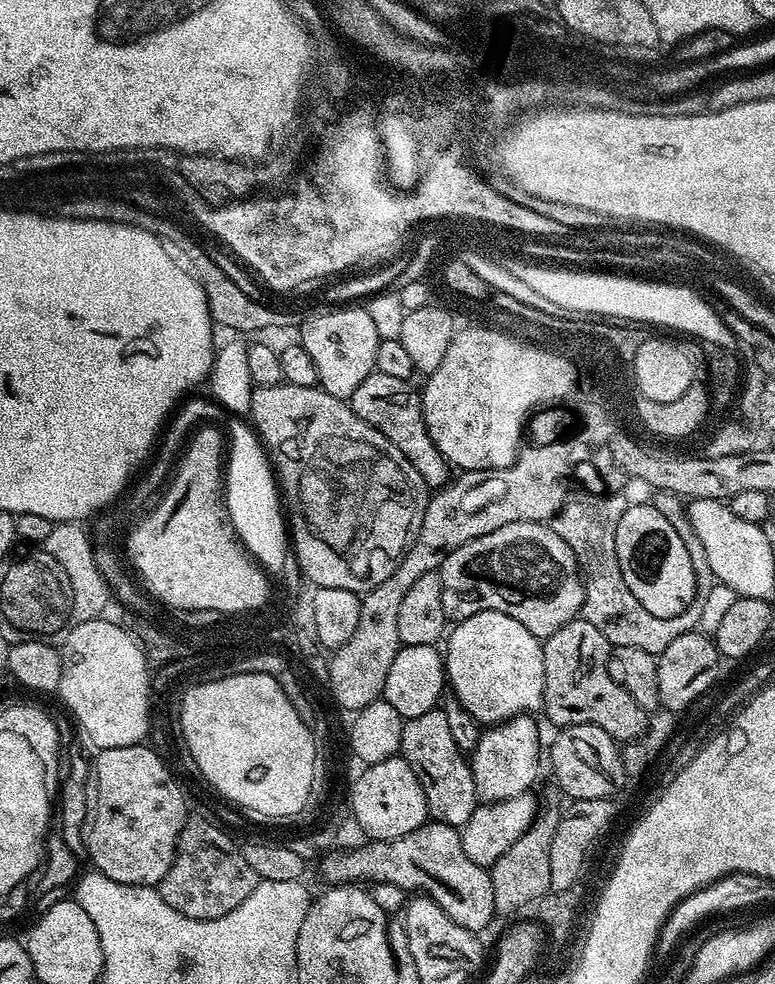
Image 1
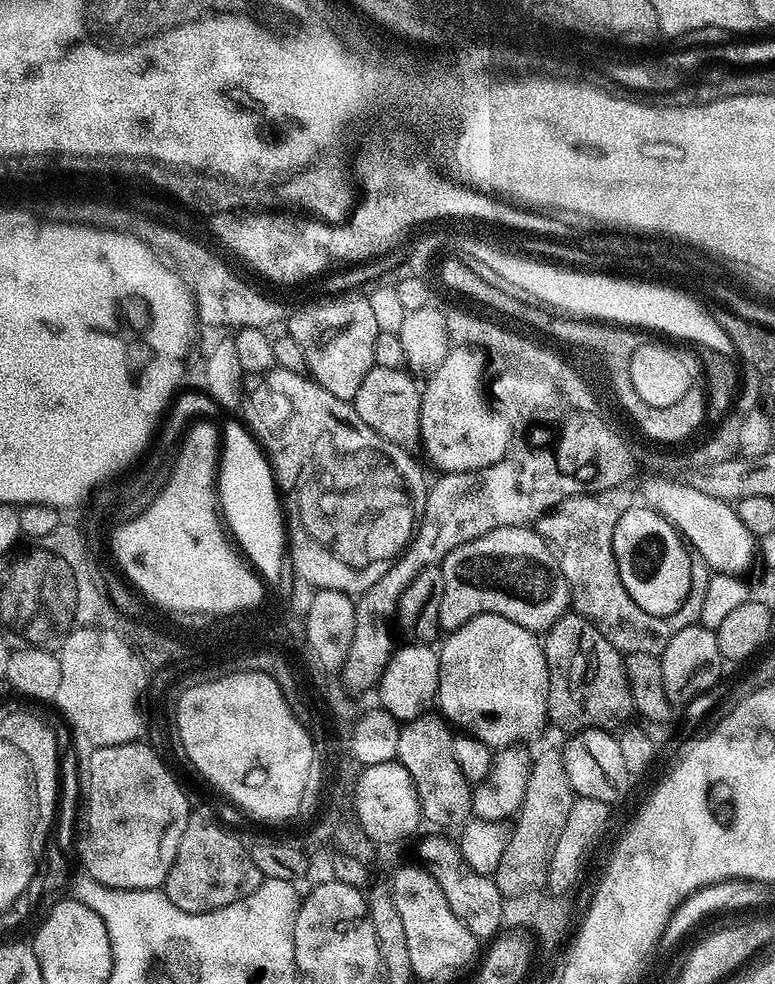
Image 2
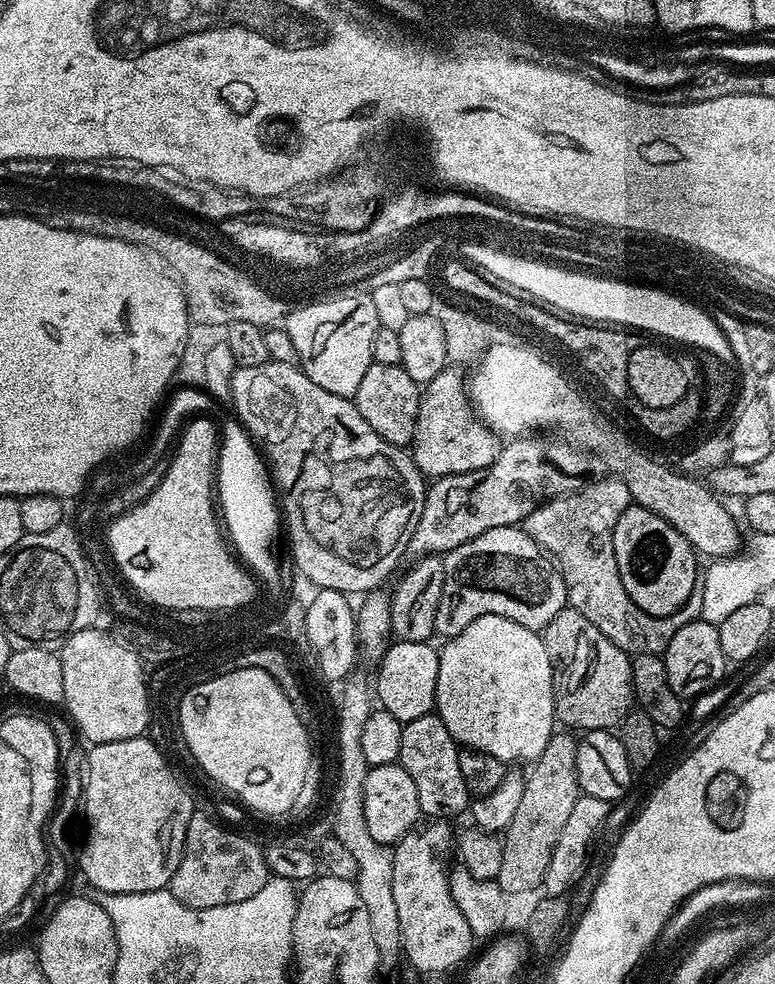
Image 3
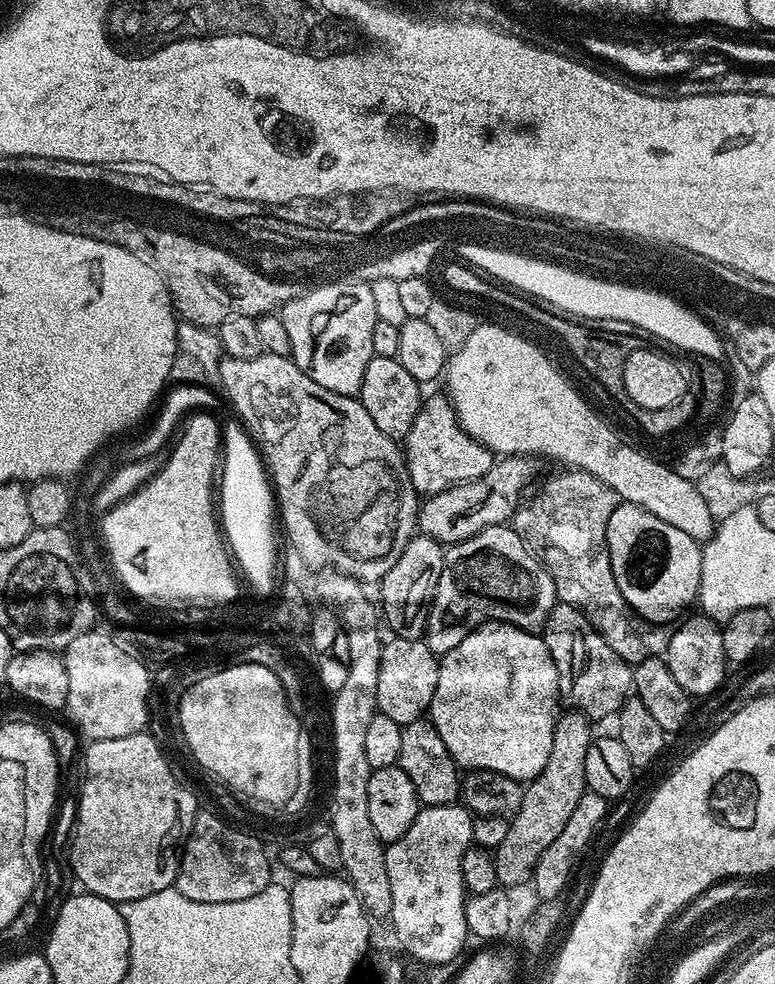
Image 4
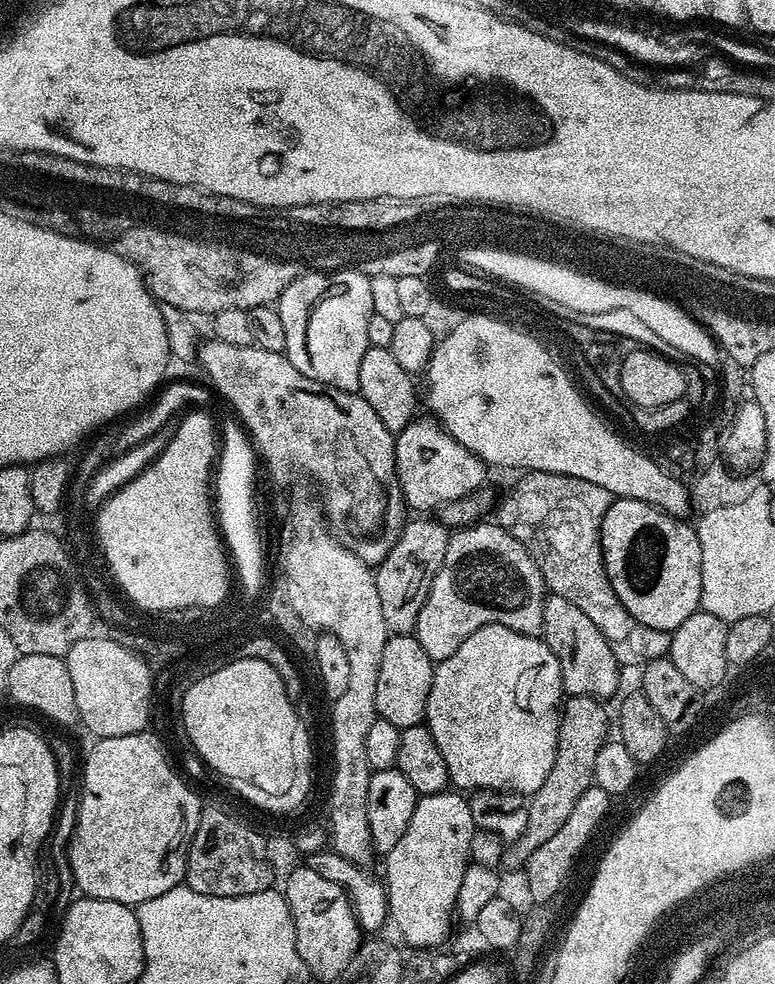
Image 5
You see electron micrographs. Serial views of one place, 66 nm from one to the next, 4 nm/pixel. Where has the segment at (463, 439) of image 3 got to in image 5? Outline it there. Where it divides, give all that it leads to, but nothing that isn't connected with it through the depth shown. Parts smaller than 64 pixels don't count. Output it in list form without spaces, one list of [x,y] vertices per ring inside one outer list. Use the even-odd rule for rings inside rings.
[[[424,414],[414,418],[398,433],[396,438],[396,477],[404,495],[405,505],[413,513],[428,514],[439,510],[446,502],[471,497],[484,484],[489,469],[462,442],[446,431],[439,420]]]

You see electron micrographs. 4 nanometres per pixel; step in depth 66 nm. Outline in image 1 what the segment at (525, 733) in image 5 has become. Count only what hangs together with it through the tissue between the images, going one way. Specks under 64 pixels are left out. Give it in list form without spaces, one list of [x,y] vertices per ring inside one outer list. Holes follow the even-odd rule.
[[[486,610],[459,621],[447,637],[442,655],[447,687],[480,726],[503,724],[515,716],[536,714],[544,707],[544,650],[541,641],[510,614]]]

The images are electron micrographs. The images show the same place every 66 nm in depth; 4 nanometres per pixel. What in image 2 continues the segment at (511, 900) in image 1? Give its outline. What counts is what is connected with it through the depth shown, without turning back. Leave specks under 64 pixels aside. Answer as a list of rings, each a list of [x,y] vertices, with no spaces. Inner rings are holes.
[[[559,751],[544,752],[540,757],[531,761],[528,770],[528,781],[526,782],[526,794],[522,798],[520,811],[514,817],[506,842],[506,850],[502,850],[502,862],[498,862],[498,870],[494,879],[498,890],[505,898],[512,896],[528,896],[531,892],[545,891],[548,882],[548,871],[550,870],[550,858],[554,858],[554,846],[558,846],[558,837],[562,829],[566,827],[566,818],[570,818],[570,806],[578,799],[570,786],[570,778],[566,778],[566,766],[563,755]]]

